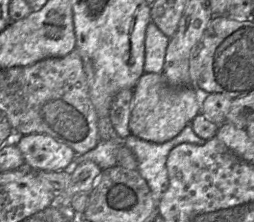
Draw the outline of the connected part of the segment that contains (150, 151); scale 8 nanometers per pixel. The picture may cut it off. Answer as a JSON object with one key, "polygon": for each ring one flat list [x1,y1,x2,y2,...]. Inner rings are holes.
{"polygon":[[191,124,186,125,176,137,164,143,148,142,134,135,122,140,135,155,137,171,147,182,158,206,169,186,166,161,170,151,181,143,203,145,206,141,195,134]]}

